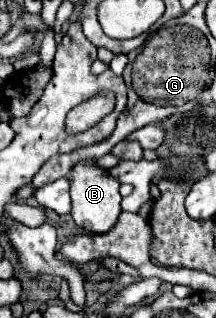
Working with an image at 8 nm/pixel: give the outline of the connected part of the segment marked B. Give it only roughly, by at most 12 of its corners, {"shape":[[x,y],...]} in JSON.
{"shape":[[93,160],[71,170],[71,216],[93,234],[121,214],[121,184]]}

